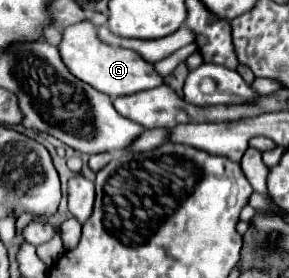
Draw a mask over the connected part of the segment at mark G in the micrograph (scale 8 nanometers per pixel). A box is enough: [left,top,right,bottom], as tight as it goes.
[60,21,164,99]

